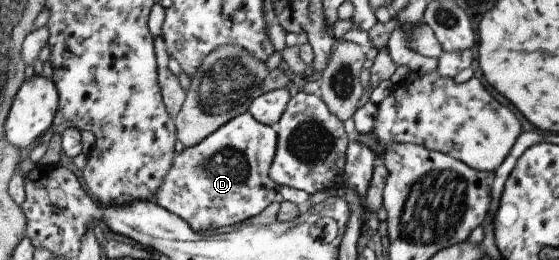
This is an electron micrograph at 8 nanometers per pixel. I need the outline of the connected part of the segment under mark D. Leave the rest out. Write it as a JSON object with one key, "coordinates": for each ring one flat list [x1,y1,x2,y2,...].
{"coordinates":[[250,111,239,114,202,142,175,154,164,184,155,192,154,202,181,216,197,233,239,225,264,212,280,196,282,187,270,176,278,143,277,127,260,122]]}

